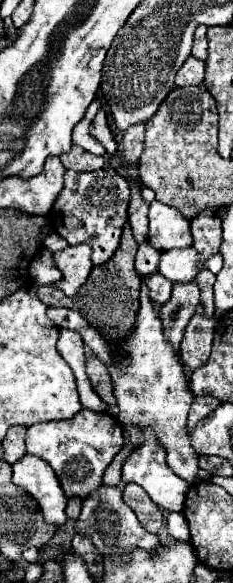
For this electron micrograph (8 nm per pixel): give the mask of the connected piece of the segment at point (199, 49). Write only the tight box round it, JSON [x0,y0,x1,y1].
[193,27,207,61]

